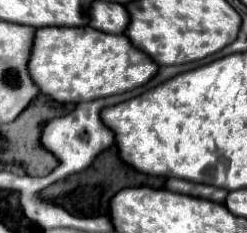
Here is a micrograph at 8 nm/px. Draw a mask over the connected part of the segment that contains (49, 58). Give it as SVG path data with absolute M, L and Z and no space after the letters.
M82 26L82 28L38 28L34 34L32 48L30 48L30 62L28 64L30 64L28 66L30 78L34 80L38 90L42 94L50 96L52 100L60 102L60 104L70 104L70 102L78 104L78 102L88 102L88 100L128 92L132 88L146 84L158 70L156 62L150 62L150 58L146 54L140 54L140 50L136 50L128 42L128 38L124 38L124 34L120 34L120 36L104 34L100 30L92 30L90 26Z

